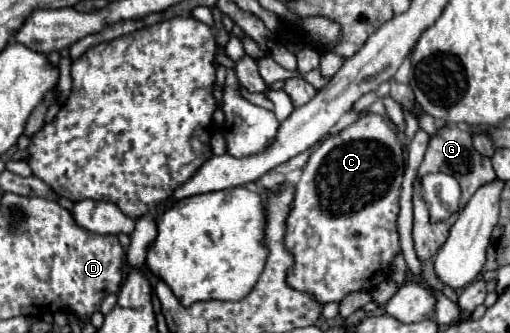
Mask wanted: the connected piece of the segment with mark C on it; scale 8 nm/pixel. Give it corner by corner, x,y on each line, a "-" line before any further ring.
360,115
344,131
324,139
304,165
286,217
284,245
294,255
286,285
308,293
320,305
378,287
400,253
396,219
402,175
402,141
386,115

